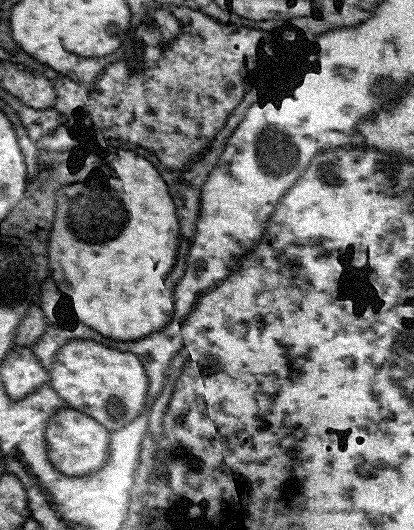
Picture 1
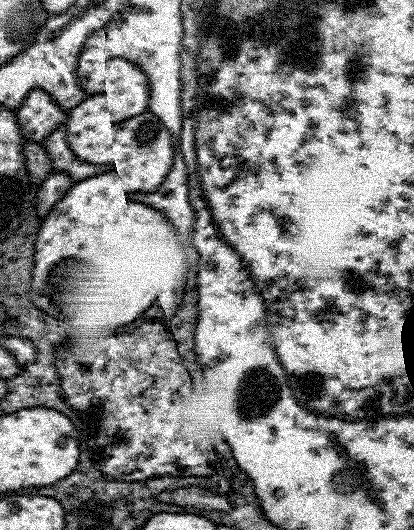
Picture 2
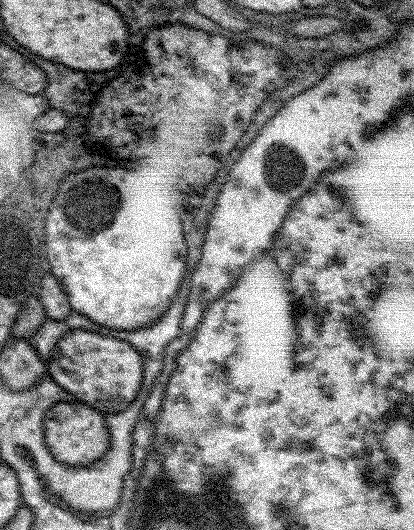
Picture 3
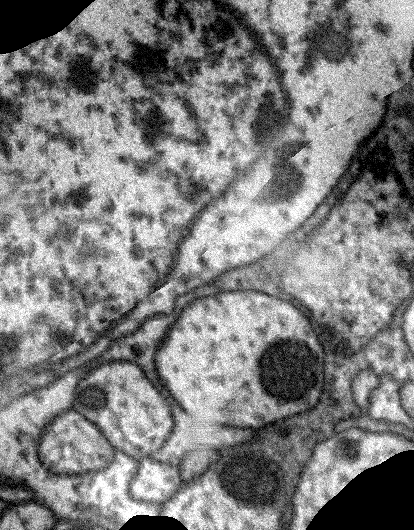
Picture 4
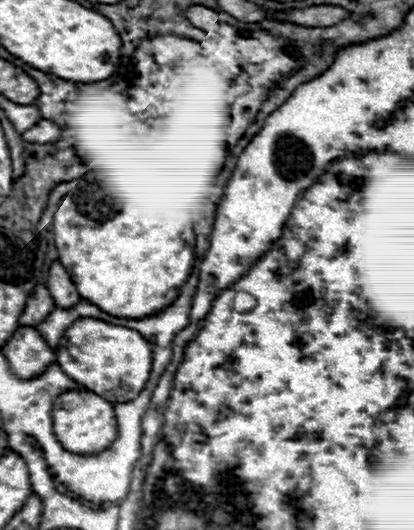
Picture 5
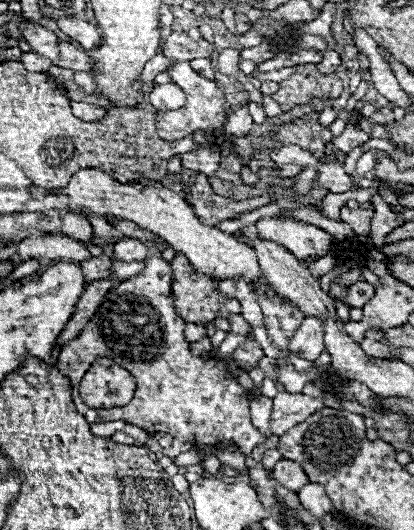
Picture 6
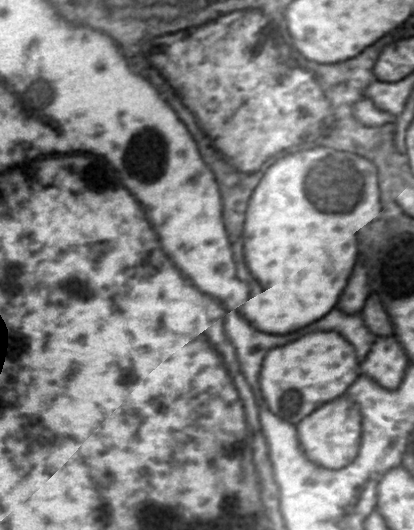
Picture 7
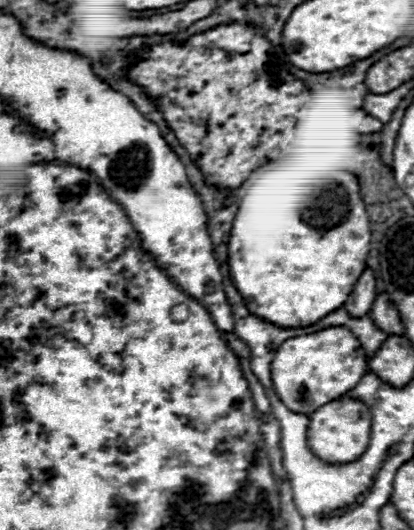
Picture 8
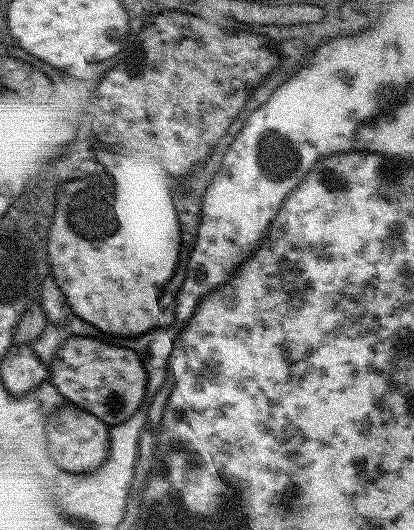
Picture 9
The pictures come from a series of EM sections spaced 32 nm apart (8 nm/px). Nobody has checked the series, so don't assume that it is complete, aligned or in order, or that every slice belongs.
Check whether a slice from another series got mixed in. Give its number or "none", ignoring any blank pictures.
6

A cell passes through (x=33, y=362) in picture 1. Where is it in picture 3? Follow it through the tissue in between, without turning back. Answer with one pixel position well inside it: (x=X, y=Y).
(x=20, y=368)

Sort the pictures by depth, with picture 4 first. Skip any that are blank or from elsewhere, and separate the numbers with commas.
4, 7, 2, 1, 9, 8, 5, 3

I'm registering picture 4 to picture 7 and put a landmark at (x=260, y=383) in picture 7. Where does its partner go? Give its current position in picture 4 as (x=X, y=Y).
(x=104, y=364)

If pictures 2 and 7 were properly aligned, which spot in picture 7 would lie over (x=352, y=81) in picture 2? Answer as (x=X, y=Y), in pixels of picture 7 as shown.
(x=104, y=504)

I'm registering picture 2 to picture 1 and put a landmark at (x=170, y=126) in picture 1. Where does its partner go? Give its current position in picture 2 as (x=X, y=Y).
(x=141, y=361)

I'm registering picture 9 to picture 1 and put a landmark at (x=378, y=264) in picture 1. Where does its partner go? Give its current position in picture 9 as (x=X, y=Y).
(x=379, y=269)

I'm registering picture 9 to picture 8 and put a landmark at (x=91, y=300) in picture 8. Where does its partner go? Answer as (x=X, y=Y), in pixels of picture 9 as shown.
(x=318, y=289)

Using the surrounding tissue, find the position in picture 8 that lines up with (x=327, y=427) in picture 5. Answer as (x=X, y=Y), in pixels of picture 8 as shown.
(x=95, y=438)

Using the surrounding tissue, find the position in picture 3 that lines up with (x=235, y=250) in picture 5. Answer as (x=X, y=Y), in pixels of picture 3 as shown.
(x=226, y=261)

